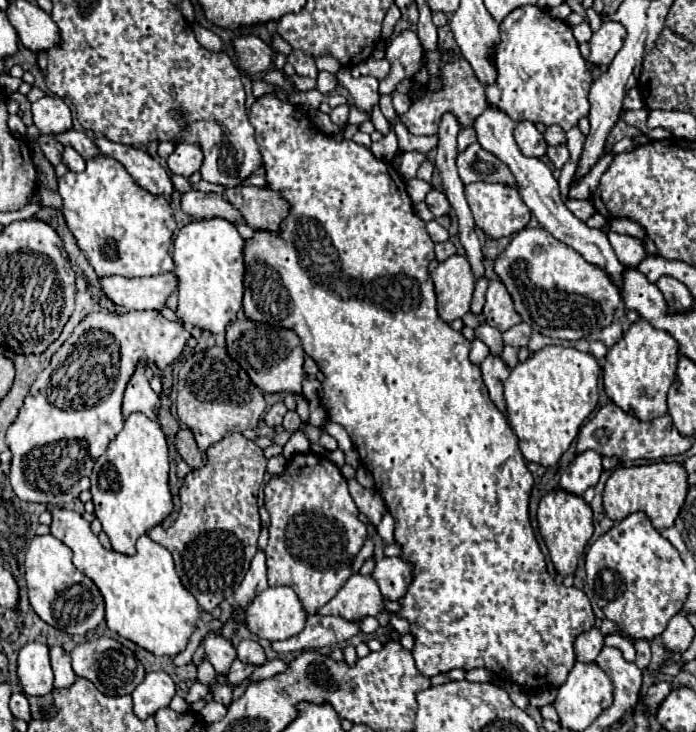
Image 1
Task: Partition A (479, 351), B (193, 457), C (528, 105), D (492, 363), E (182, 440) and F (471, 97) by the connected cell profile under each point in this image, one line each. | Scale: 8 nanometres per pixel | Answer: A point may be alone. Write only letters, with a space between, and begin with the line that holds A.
A
B E
C
D
F

